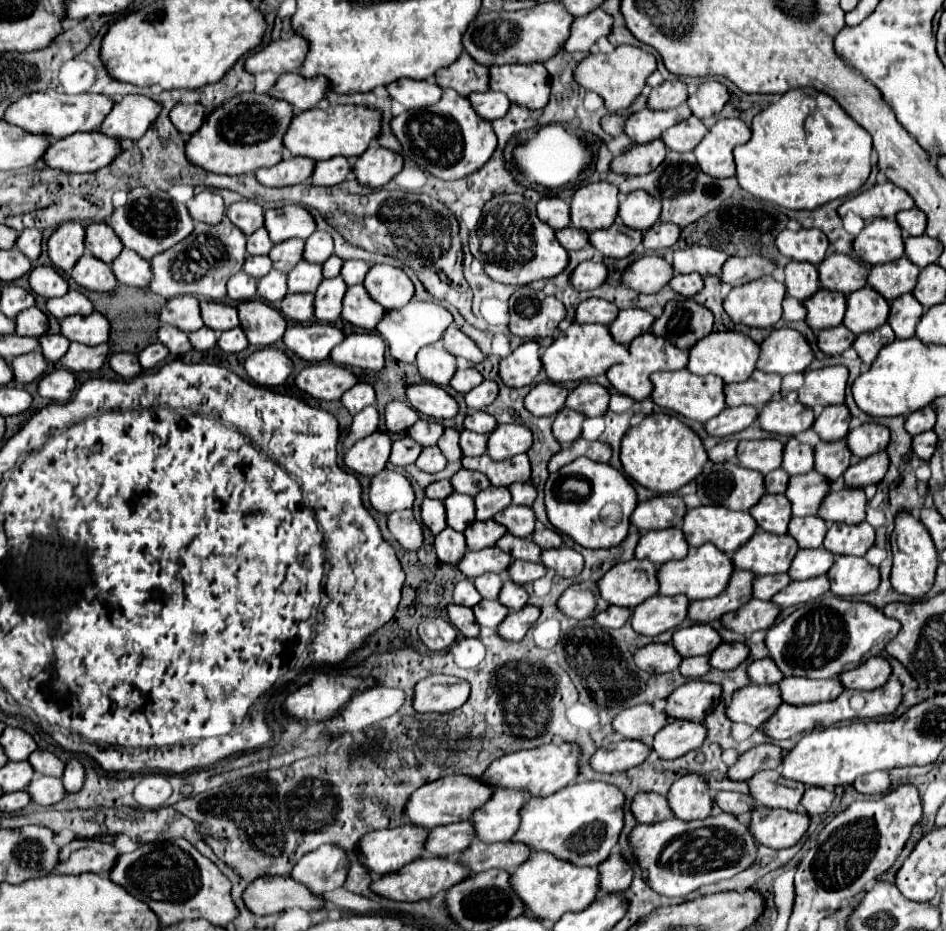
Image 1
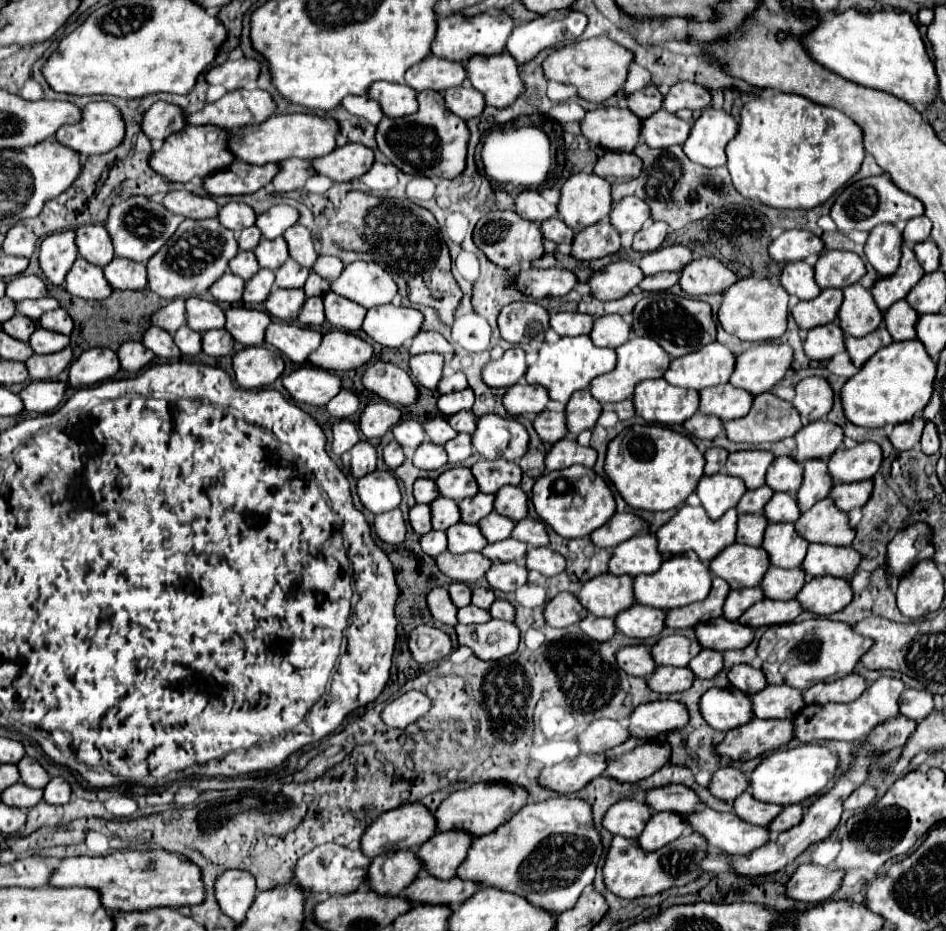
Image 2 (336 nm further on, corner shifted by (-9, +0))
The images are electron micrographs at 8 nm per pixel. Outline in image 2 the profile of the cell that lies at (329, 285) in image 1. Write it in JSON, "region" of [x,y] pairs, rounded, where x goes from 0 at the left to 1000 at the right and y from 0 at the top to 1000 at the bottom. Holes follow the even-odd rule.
{"region":[[[327,319],[322,323],[322,330],[318,330],[316,340],[314,340],[320,349],[339,349],[344,345],[344,336],[341,336],[341,321],[339,319]]]}

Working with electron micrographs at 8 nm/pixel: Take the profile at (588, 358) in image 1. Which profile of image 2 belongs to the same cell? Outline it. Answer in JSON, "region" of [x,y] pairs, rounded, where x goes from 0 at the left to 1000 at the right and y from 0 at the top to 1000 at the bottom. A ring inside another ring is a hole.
{"region":[[[610,360],[610,362],[593,362],[587,368],[574,368],[570,375],[570,386],[557,394],[555,409],[574,414],[580,420],[582,431],[599,433],[606,420],[621,418],[625,407],[648,398],[652,390],[652,381],[648,375],[635,375],[629,373],[623,360]]]}

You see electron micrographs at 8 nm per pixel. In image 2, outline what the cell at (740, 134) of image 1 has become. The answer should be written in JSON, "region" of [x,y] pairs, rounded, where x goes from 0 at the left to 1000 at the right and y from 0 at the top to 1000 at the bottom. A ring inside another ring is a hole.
{"region":[[[754,115],[743,117],[741,126],[730,134],[728,149],[722,156],[724,166],[743,179],[766,177],[766,156],[777,147],[779,130]]]}

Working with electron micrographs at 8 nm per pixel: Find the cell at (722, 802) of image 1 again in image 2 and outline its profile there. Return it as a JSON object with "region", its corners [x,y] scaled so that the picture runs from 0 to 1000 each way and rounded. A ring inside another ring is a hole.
{"region":[[[703,843],[695,845],[682,852],[682,863],[690,871],[711,871],[716,875],[726,875],[728,871],[735,871],[741,863],[737,854],[728,845],[720,843]]]}

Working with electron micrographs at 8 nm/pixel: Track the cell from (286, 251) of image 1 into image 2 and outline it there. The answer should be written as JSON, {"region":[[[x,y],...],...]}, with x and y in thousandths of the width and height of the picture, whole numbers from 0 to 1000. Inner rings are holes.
{"region":[[[293,255],[289,259],[282,259],[282,257],[276,257],[276,261],[267,267],[267,272],[272,274],[272,280],[274,280],[274,287],[280,287],[280,289],[295,289],[303,278],[305,278],[305,270],[303,270],[303,261],[299,255]]]}

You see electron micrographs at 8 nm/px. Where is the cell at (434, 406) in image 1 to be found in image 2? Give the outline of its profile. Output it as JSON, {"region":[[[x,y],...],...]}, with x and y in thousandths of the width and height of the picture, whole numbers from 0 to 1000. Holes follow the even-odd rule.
{"region":[[[392,388],[386,394],[382,411],[388,420],[411,433],[434,435],[441,431],[441,414],[434,405],[420,392],[409,388]]]}

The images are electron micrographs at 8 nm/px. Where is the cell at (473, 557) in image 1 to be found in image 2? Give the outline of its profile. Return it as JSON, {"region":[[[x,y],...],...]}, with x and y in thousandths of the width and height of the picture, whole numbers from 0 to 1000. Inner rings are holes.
{"region":[[[468,592],[460,598],[460,605],[468,618],[487,626],[502,626],[519,609],[519,603],[513,600],[508,594],[477,596],[475,592]]]}

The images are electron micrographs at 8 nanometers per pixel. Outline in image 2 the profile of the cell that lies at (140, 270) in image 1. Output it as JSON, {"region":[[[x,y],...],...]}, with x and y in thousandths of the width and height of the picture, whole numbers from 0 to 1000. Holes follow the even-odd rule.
{"region":[[[122,276],[111,289],[109,295],[119,310],[138,310],[149,313],[155,306],[155,289],[151,282]]]}

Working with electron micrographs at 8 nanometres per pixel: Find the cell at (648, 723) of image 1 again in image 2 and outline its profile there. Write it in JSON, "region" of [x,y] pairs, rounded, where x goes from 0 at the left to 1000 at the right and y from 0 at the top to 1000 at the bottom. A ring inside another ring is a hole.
{"region":[[[631,772],[610,789],[614,809],[640,809],[642,805],[656,800],[661,794],[665,794],[665,785],[648,772]]]}

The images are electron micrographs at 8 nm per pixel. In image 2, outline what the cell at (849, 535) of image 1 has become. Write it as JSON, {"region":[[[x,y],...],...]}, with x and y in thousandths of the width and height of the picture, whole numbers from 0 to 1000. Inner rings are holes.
{"region":[[[855,585],[855,592],[847,605],[849,613],[855,620],[866,618],[878,618],[897,622],[906,607],[910,603],[910,596],[900,588],[878,588],[878,585]]]}

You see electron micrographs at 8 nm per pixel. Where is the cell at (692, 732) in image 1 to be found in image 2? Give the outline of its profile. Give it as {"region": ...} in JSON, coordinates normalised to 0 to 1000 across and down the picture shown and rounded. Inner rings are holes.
{"region":[[[663,794],[654,802],[640,807],[644,824],[637,832],[656,837],[656,841],[675,841],[697,828],[709,813],[707,800],[701,796],[680,796]]]}

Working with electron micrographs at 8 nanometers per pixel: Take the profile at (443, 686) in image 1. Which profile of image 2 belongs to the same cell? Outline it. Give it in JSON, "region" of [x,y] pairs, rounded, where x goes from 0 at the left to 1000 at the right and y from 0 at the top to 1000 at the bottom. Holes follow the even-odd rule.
{"region":[[[430,742],[415,751],[405,764],[403,772],[407,779],[415,783],[428,783],[430,779],[439,777],[443,770],[447,770],[456,762],[456,753],[445,742]]]}

